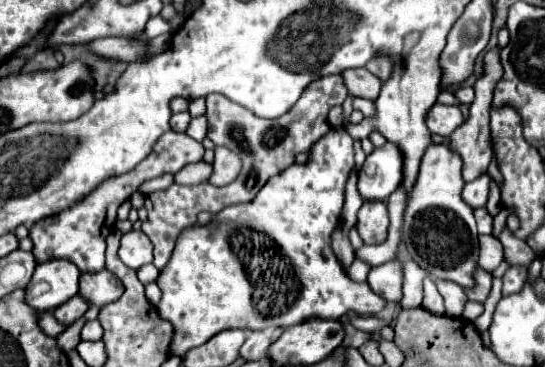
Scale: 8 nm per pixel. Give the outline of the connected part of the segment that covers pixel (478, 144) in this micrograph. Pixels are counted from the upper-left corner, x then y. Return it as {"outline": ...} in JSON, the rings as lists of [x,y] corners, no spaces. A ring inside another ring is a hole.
{"outline":[[[495,47],[493,51],[489,51],[485,55],[485,75],[475,83],[475,101],[471,105],[471,115],[469,119],[449,137],[449,149],[453,149],[455,153],[459,153],[461,161],[463,161],[463,181],[473,181],[477,179],[481,173],[487,173],[489,161],[491,161],[491,133],[489,133],[489,109],[491,109],[491,101],[493,101],[493,89],[497,85],[497,81],[501,79],[503,69],[499,65],[499,47]]]}

